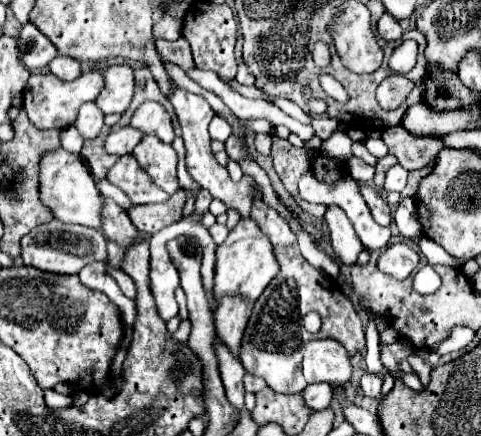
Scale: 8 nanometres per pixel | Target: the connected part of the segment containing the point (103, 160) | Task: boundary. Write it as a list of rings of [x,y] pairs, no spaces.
[[[103,130],[95,140],[85,140],[81,148],[81,156],[83,160],[87,160],[87,166],[95,178],[105,178],[105,174],[117,160],[117,156],[111,156],[105,152],[103,148],[105,138],[107,138],[107,130]]]

